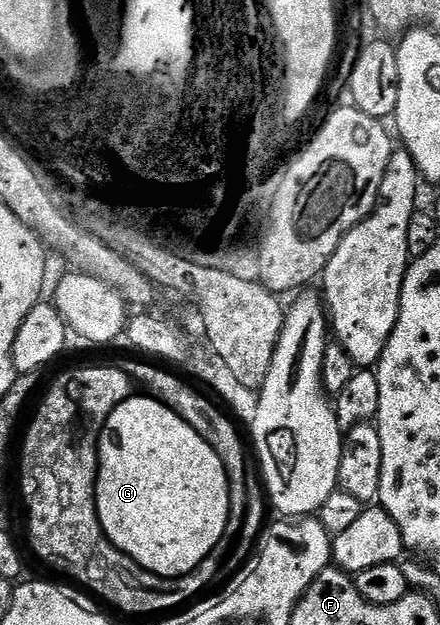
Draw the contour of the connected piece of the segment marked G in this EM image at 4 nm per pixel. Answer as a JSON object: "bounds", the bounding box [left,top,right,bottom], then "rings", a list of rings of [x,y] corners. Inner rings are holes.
{"bounds":[97,396,231,578],"rings":[[[131,396],[126,402],[120,402],[111,412],[111,416],[105,419],[99,430],[99,461],[97,463],[97,511],[99,512],[99,520],[109,538],[125,554],[132,554],[133,559],[140,562],[143,568],[155,570],[159,576],[164,578],[178,578],[181,574],[191,572],[199,563],[210,557],[214,553],[213,549],[220,544],[221,537],[224,536],[225,529],[229,526],[229,514],[231,518],[231,507],[227,493],[229,478],[225,475],[225,469],[215,452],[215,448],[211,448],[211,444],[207,444],[207,440],[203,440],[203,436],[199,436],[199,432],[195,432],[195,428],[191,428],[191,424],[183,421],[174,410],[156,397],[137,397]]]}

